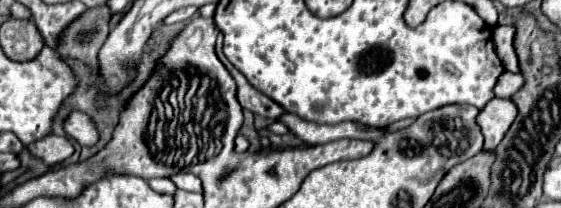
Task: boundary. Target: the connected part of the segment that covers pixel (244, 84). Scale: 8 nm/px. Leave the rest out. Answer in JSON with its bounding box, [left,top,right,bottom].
[215,32,286,120]

